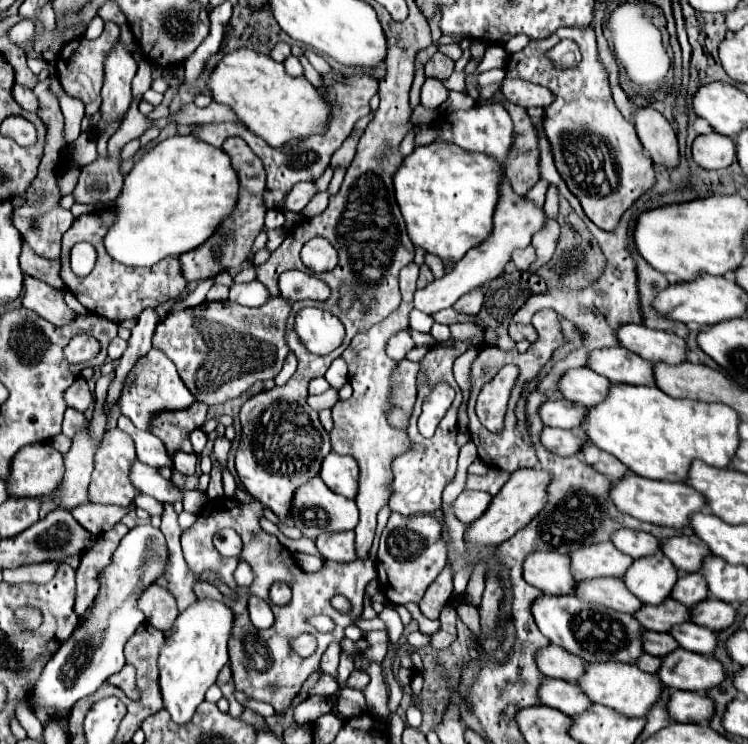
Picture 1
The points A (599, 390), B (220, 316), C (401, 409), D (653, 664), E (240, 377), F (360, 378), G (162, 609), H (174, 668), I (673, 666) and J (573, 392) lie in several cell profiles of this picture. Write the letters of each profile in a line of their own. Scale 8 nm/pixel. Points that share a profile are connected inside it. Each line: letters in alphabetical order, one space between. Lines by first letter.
A J
B E
C
D
F
G
H
I

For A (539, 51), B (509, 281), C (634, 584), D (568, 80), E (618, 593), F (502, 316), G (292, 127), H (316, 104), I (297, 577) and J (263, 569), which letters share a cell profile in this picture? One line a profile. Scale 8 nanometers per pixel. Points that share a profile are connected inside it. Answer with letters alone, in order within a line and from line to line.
A D
B F
C
E
G H
I J

